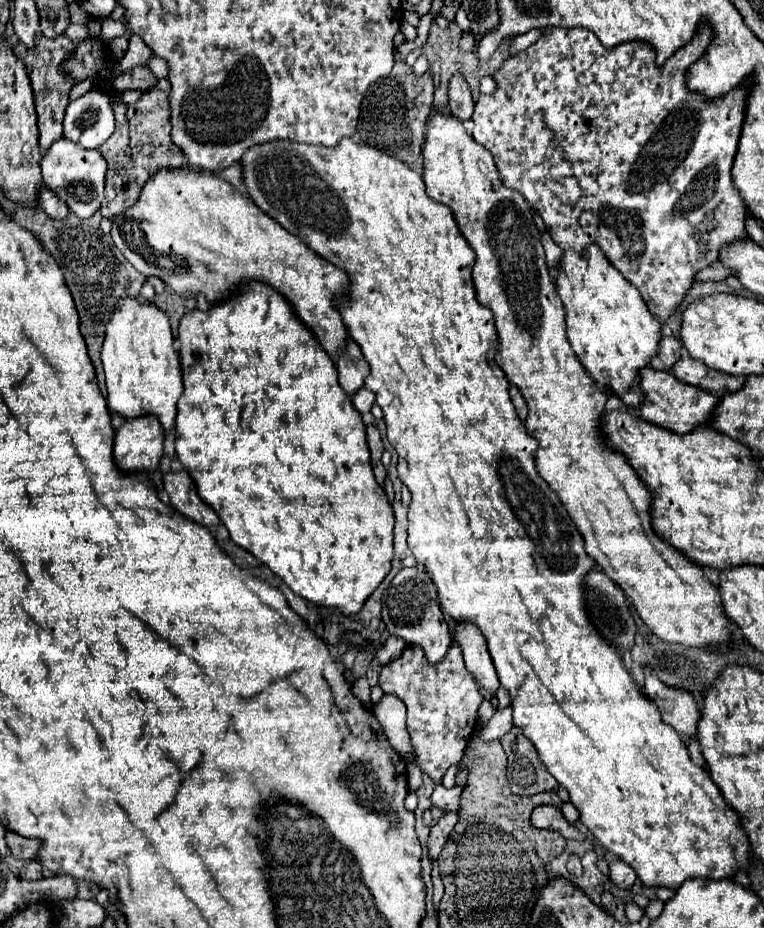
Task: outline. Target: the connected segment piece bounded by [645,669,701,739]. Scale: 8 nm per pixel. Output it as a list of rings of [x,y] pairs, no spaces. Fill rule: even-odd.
[[[645,669],[645,693],[659,707],[659,713],[667,725],[671,725],[683,737],[697,735],[697,721],[701,717],[701,709],[697,707],[691,693],[681,693],[681,689],[669,689],[661,685],[657,677],[653,677]]]

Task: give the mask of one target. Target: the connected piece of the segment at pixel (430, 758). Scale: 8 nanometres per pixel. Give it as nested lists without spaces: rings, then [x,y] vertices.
[[[453,641],[449,653],[435,665],[425,659],[421,647],[409,645],[399,659],[383,665],[379,685],[385,693],[395,693],[407,703],[407,731],[417,753],[413,763],[431,779],[441,781],[445,771],[461,761],[483,703],[479,683],[465,669],[459,645]]]

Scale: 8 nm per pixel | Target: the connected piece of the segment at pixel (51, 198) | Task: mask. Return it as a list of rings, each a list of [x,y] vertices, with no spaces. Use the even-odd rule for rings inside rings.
[[[41,185],[39,193],[37,193],[37,203],[49,217],[61,219],[61,217],[69,215],[69,209],[67,209],[65,201],[61,201],[57,195],[53,195],[45,185]]]

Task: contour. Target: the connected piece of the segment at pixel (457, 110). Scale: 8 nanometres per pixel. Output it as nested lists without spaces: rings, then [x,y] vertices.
[[[457,73],[449,81],[449,109],[461,121],[469,121],[473,117],[475,99],[471,97],[467,81]]]

